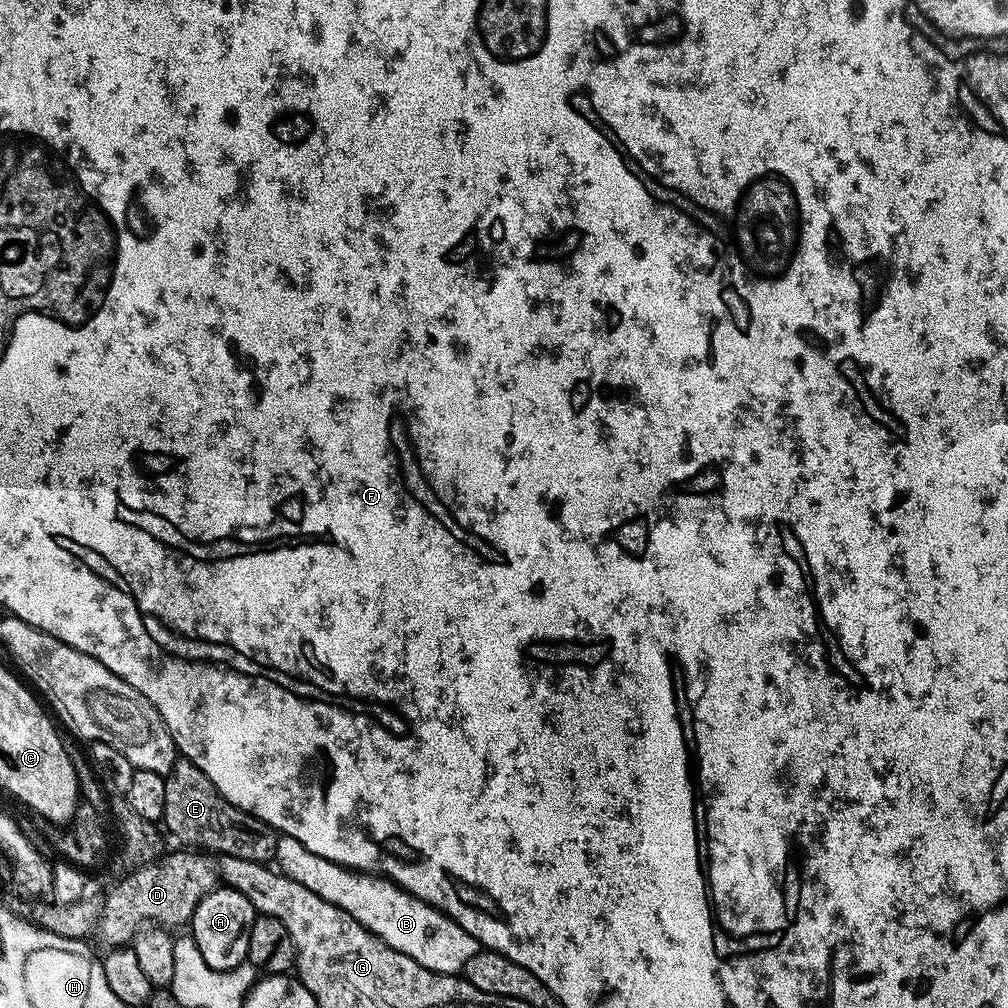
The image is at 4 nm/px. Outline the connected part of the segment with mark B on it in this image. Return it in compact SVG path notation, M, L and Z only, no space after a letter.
M281 835L276 842L276 859L279 871L294 878L294 882L302 882L306 890L314 890L318 898L326 898L334 906L346 910L366 930L370 930L382 942L386 942L394 950L414 958L426 970L455 973L458 964L448 960L444 952L440 952L444 940L452 940L458 936L458 929L438 908L431 908L424 900L410 895L399 888L394 881L379 874L369 874L355 868L344 868L341 864L330 862L302 846L298 838Z

